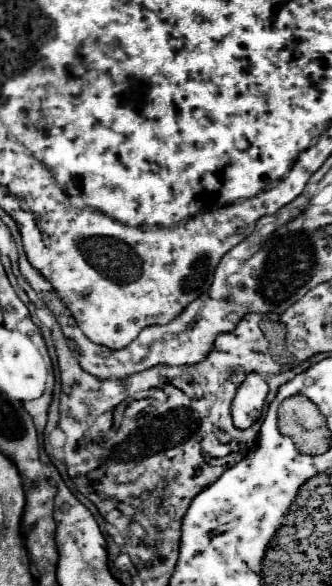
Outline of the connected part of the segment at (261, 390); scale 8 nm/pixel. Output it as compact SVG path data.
M247 375L233 399L233 423L237 429L249 429L261 417L267 393L269 387L263 375Z

